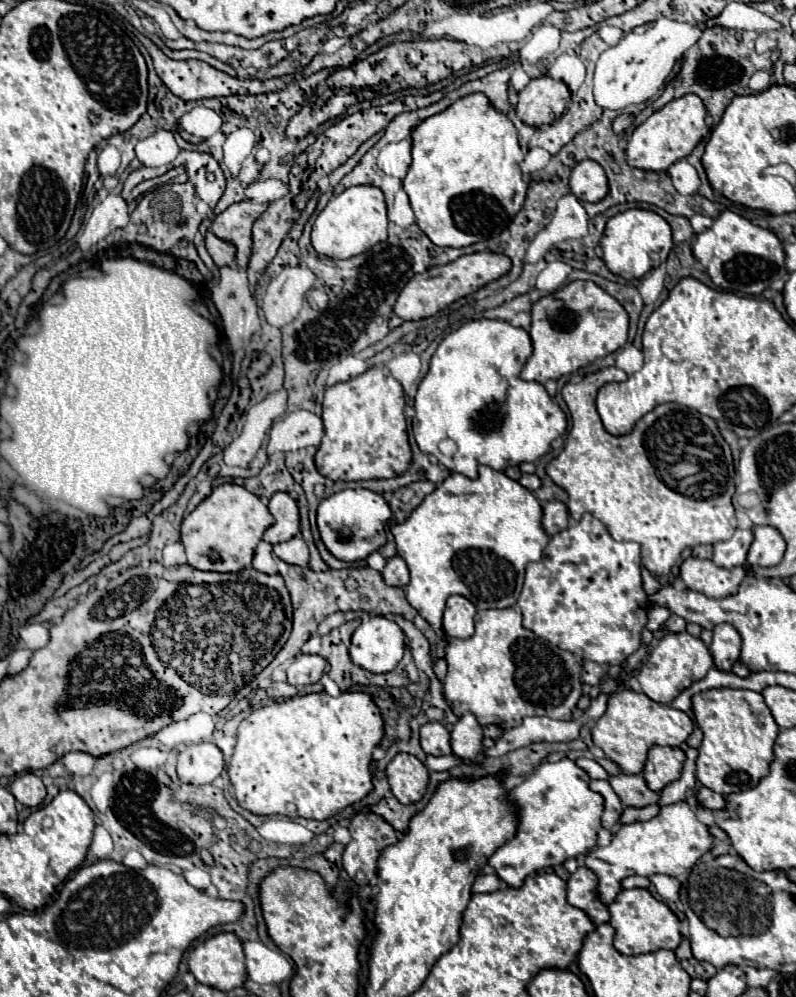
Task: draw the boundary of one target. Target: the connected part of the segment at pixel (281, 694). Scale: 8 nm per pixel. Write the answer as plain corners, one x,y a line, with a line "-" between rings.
273,682
271,688
267,688
267,696
269,698
291,698
297,692
299,690
295,686
291,686
289,682

